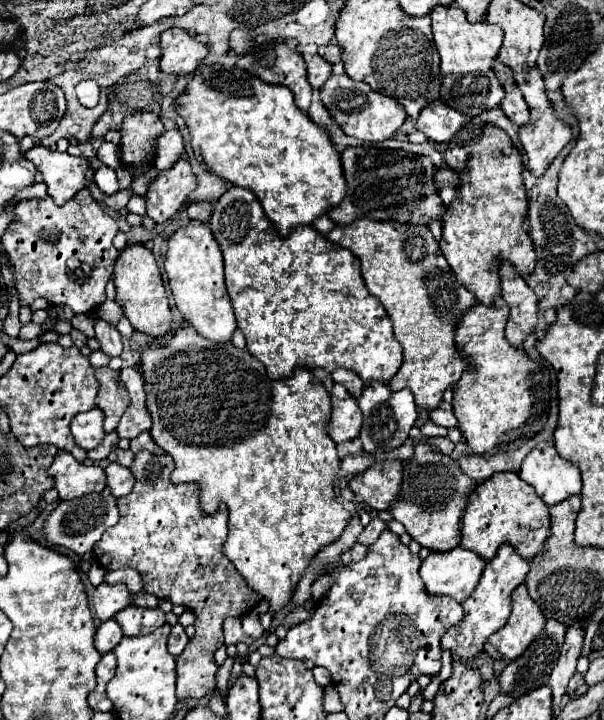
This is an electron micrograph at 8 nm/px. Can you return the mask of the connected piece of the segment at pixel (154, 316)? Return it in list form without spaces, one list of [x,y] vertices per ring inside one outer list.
[[[127,243],[127,247],[119,251],[119,257],[115,261],[113,281],[117,287],[117,303],[123,307],[125,317],[137,331],[143,331],[147,335],[165,335],[169,331],[171,311],[167,303],[165,285],[157,261],[147,247],[143,247],[141,243]]]

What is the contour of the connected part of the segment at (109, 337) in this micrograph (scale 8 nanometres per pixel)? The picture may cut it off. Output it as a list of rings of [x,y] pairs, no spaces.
[[[97,319],[95,321],[95,337],[99,341],[99,349],[107,355],[107,357],[117,357],[123,351],[123,343],[121,343],[121,335],[115,327],[111,327],[109,323]]]

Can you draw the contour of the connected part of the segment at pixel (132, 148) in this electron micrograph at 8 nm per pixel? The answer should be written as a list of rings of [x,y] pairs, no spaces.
[[[149,111],[127,115],[121,123],[121,163],[125,167],[153,165],[157,157],[157,139],[165,133],[161,117]]]

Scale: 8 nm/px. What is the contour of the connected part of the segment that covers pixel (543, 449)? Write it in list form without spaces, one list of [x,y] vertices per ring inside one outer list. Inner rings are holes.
[[[539,441],[523,459],[519,477],[535,487],[537,495],[551,507],[581,491],[581,471],[575,463],[561,459],[549,441]]]

